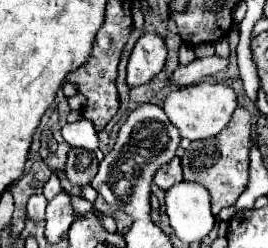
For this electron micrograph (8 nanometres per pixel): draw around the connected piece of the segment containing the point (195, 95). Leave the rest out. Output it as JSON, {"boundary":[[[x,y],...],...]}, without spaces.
{"boundary":[[[201,82],[195,86],[179,88],[173,90],[163,102],[163,110],[171,120],[171,124],[179,128],[183,138],[189,140],[203,140],[203,138],[217,136],[231,120],[235,108],[237,108],[237,94],[225,82]]]}

